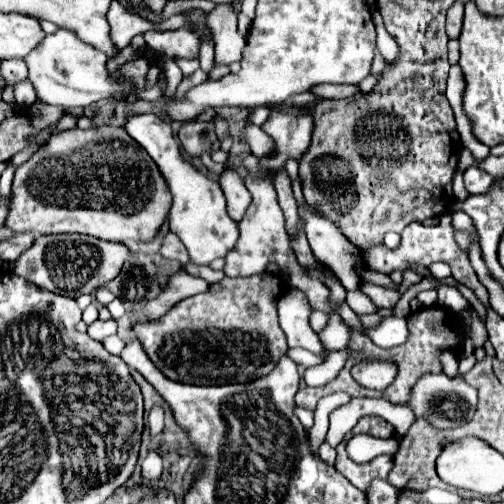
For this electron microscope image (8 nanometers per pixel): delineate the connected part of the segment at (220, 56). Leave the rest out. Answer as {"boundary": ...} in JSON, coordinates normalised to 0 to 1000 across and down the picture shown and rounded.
{"boundary":[[[456,8],[429,12],[409,40],[429,87],[429,131],[476,123],[488,79],[468,63],[468,28]]]}

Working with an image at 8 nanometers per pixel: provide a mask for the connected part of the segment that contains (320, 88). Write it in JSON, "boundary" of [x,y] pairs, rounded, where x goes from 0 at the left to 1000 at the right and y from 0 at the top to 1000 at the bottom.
{"boundary":[[[631,167],[615,175],[615,183],[635,194],[694,194],[702,187],[714,187],[706,171],[683,171],[683,167]]]}

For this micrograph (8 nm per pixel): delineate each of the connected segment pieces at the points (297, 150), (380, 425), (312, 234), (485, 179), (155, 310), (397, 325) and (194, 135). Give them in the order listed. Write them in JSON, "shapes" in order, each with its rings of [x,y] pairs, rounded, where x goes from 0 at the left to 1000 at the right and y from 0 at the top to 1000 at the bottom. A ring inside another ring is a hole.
{"shapes":[[[[540,218],[520,258],[544,274],[548,298],[540,310],[520,313],[516,325],[536,337],[560,333],[571,313],[595,317],[599,306],[611,298],[619,274],[619,222],[563,226]]],[[[722,825],[690,861],[687,861],[687,869],[690,865],[698,865],[698,861],[738,861],[738,865],[754,865],[754,869],[778,869],[782,865],[782,849],[762,833],[762,829],[754,829],[754,825]]],[[[603,409],[591,413],[591,425],[595,437],[603,437],[603,464],[627,516],[655,528],[687,575],[710,575],[710,542],[720,530],[714,496],[698,488],[655,437],[611,421]]],[[[929,333],[921,341],[921,363],[927,379],[940,385],[960,385],[980,361],[980,353],[972,353],[968,345],[944,337],[944,333]]],[[[353,536],[349,544],[341,544],[329,560],[329,567],[321,571],[321,579],[298,595],[286,611],[282,611],[282,623],[290,627],[290,635],[313,635],[321,631],[329,619],[337,619],[337,611],[345,611],[357,595],[365,591],[377,591],[377,587],[389,587],[397,579],[409,579],[413,575],[413,560],[401,556],[401,552],[389,552],[389,548],[377,548],[373,540],[365,536]]],[[[762,631],[750,647],[742,651],[722,651],[722,663],[746,679],[754,690],[778,690],[778,687],[794,687],[806,679],[810,671],[810,651],[806,651],[806,635],[802,631]]],[[[385,238],[361,246],[353,262],[353,278],[377,310],[397,313],[405,302],[417,302],[425,282],[433,282],[425,238]]]]}

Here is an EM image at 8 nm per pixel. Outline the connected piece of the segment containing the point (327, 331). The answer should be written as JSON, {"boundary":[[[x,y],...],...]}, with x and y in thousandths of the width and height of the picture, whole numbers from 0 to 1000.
{"boundary":[[[659,619],[655,623],[655,639],[651,647],[631,663],[635,679],[643,683],[647,698],[659,698],[659,694],[683,694],[687,683],[690,683],[690,647],[683,643],[683,635]]]}

